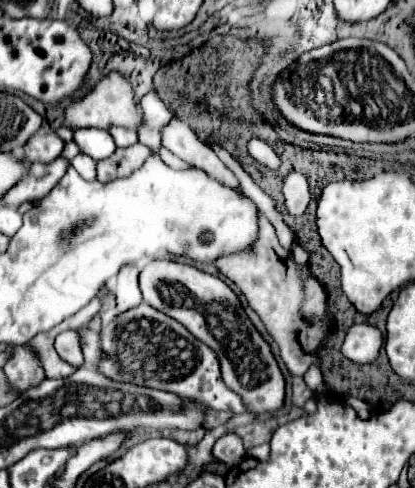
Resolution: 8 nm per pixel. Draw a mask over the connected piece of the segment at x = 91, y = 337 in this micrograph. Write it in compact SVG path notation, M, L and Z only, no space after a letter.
M87 326L79 328L77 332L79 332L79 340L81 340L81 350L83 350L85 362L95 366L101 360L101 348L99 348L99 336L97 336L97 332L89 330Z

